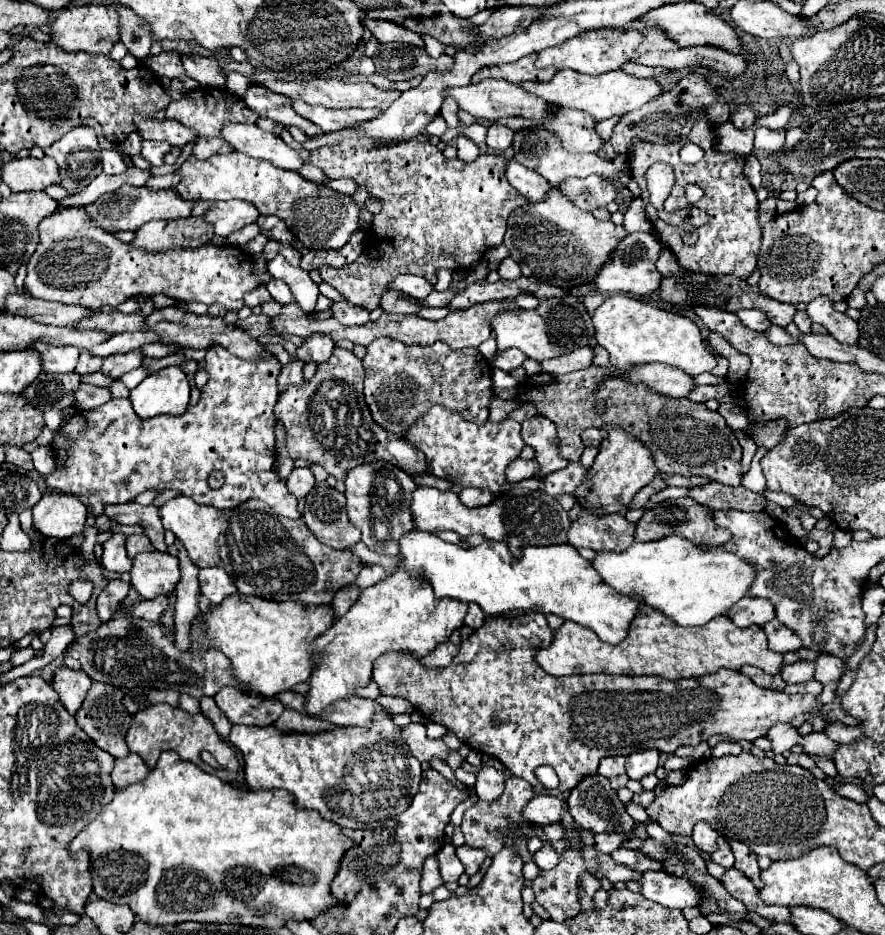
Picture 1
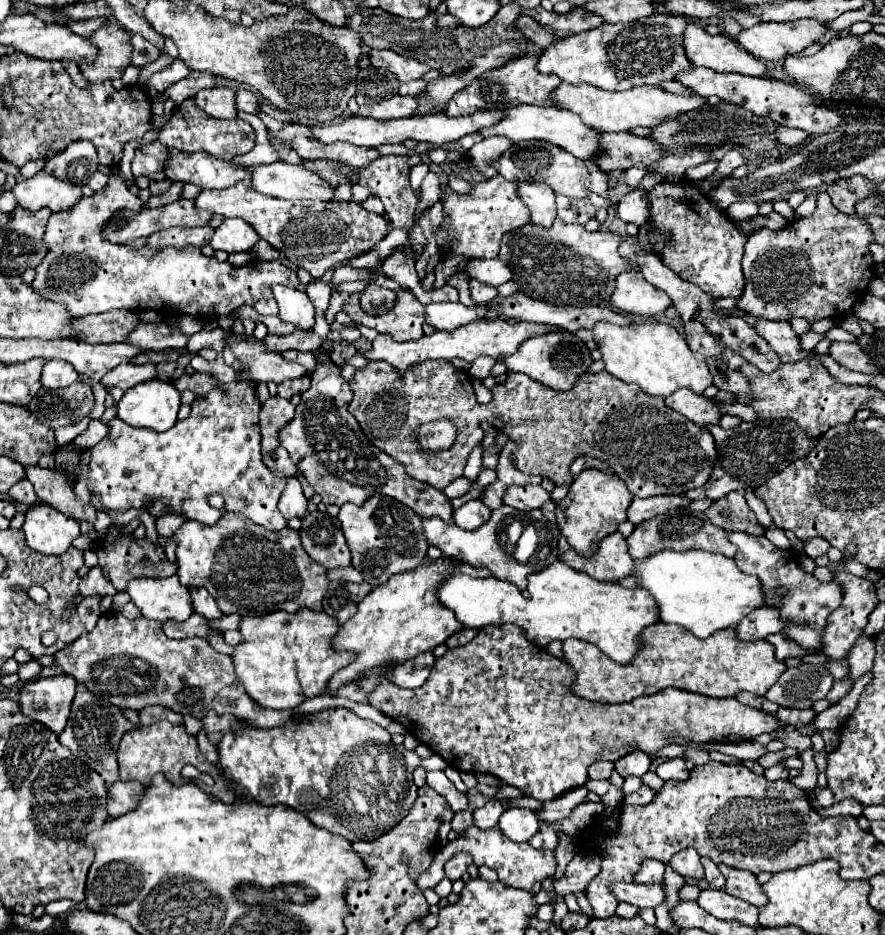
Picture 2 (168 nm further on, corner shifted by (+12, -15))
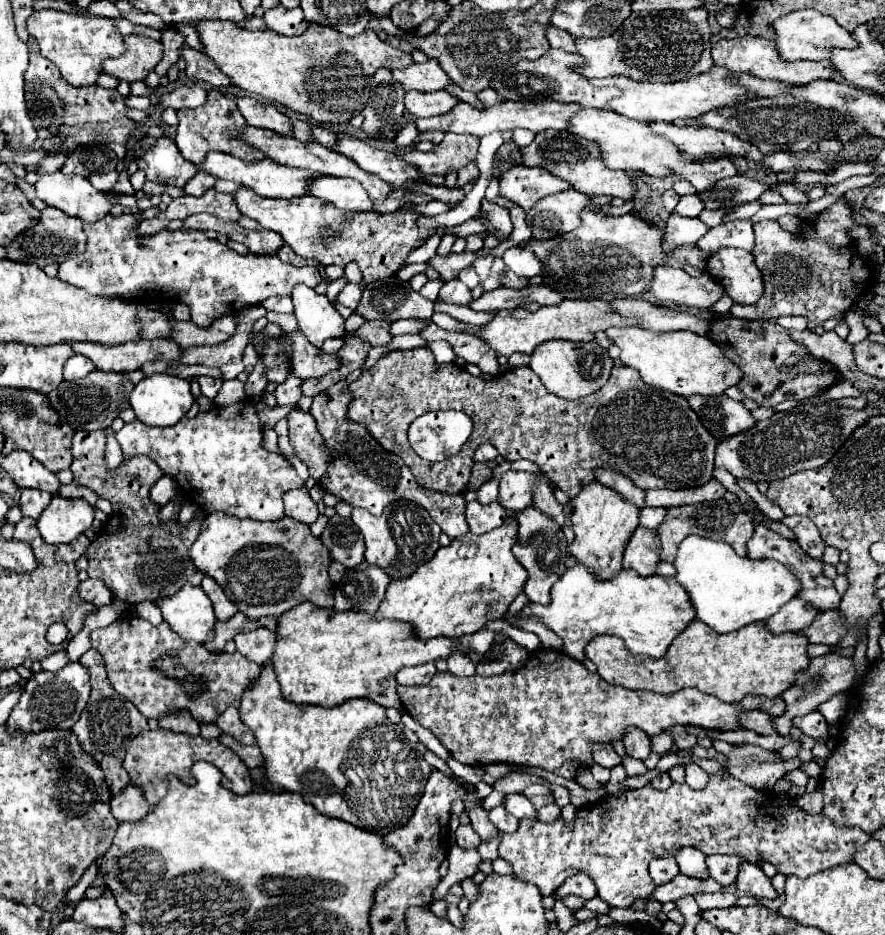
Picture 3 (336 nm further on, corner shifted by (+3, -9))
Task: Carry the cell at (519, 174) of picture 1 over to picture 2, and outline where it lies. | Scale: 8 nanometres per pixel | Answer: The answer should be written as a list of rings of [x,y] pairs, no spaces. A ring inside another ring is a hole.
[[[519,183],[519,199],[529,207],[531,221],[549,227],[555,215],[555,193],[545,183]]]

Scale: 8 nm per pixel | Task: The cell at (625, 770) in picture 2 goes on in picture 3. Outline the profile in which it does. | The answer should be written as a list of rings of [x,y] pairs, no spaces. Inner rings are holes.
[[[628,727],[624,737],[622,737],[622,743],[624,743],[624,749],[628,755],[636,757],[636,759],[646,759],[650,755],[650,737],[636,729],[636,727]]]

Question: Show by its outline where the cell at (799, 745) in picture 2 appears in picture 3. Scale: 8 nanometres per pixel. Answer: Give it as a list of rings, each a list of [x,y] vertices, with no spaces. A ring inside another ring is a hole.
[[[748,711],[748,713],[740,715],[740,723],[744,729],[752,729],[760,735],[776,733],[772,727],[772,717],[768,717],[768,713],[764,713],[764,711]]]

